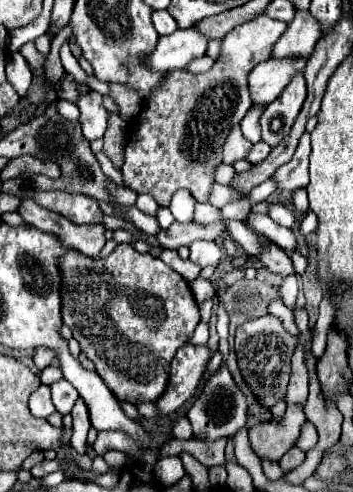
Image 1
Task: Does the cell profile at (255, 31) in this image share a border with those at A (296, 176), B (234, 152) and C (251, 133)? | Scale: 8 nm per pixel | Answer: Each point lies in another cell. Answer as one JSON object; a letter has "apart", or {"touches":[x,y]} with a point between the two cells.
{"A":"apart","B":{"touches":[225,141]},"C":{"touches":[245,114]}}

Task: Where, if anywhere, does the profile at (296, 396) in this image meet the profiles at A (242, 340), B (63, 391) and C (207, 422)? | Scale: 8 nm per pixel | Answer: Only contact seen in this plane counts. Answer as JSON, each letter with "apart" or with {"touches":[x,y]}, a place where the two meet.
{"A":{"touches":[290,367]},"B":"apart","C":"apart"}

